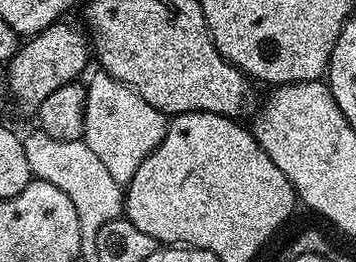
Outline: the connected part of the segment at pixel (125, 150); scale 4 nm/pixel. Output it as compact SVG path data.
M95 71L90 84L85 85L86 89L86 116L83 119L84 143L100 163L108 169L108 174L116 178L120 185L130 183L132 174L140 170L140 162L160 146L160 142L166 133L168 123L167 113L156 110L136 90L129 88L124 82L112 78L106 72Z

